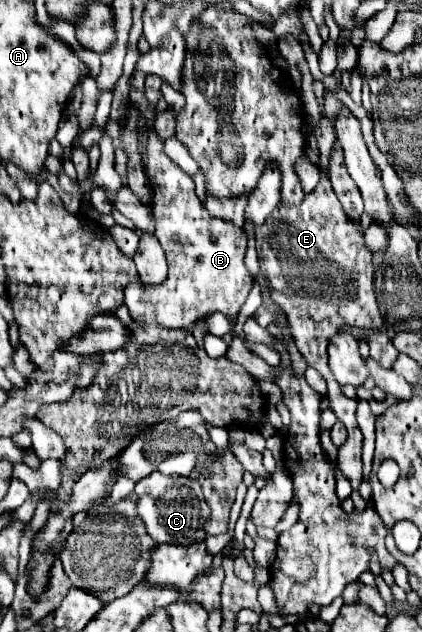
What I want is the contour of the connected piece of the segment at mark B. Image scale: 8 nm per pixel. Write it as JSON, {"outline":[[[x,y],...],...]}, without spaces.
{"outline":[[[139,118],[139,138],[149,138],[143,170],[153,192],[151,210],[155,218],[155,236],[161,240],[165,250],[169,276],[159,286],[145,286],[140,280],[130,282],[125,286],[125,306],[135,322],[155,322],[187,331],[192,329],[197,319],[211,316],[213,312],[221,312],[227,318],[237,320],[237,314],[253,288],[253,276],[243,262],[247,252],[247,236],[233,222],[213,218],[205,210],[203,202],[195,194],[191,176],[167,158],[163,152],[163,142],[155,130],[143,132],[143,126],[145,120]]]}

